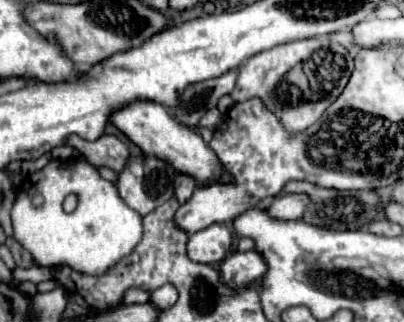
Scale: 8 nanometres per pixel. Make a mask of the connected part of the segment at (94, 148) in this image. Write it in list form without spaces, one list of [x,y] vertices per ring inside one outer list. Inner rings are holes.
[[[112,134],[100,136],[100,140],[80,140],[80,136],[68,136],[66,146],[76,148],[92,166],[108,166],[114,172],[120,172],[126,166],[130,156],[128,148]]]

